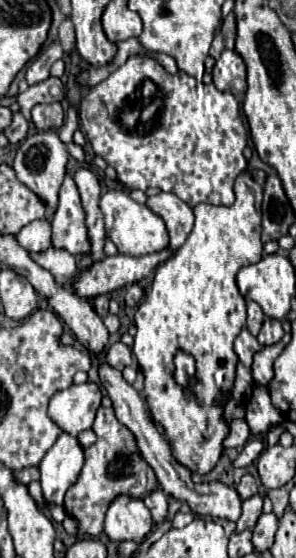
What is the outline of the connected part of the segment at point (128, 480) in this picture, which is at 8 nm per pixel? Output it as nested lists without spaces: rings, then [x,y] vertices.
[[[100,407],[92,429],[96,433],[96,443],[84,449],[86,461],[78,481],[66,493],[64,509],[68,511],[68,515],[80,521],[80,529],[78,529],[80,535],[98,537],[104,529],[104,513],[116,495],[130,495],[142,499],[158,485],[152,467],[140,457],[132,431],[116,419],[114,409]]]

